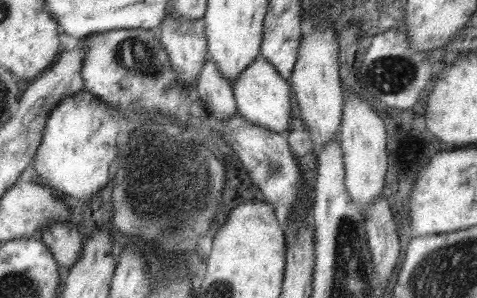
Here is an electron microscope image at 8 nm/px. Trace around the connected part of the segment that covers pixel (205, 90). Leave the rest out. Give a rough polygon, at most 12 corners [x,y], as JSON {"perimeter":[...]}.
{"perimeter":[[209,58],[197,76],[197,100],[213,118],[238,113],[229,80]]}

